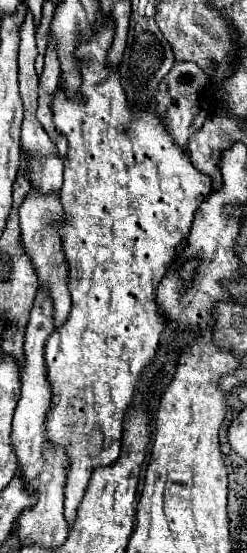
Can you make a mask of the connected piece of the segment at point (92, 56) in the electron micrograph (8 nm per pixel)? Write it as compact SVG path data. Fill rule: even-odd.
M103 20L93 42L83 42L77 48L83 76L81 94L85 96L85 102L67 100L61 88L53 98L55 126L69 140L69 152L63 160L65 182L59 192L63 204L59 234L69 264L67 286L73 306L67 322L59 330L53 330L45 344L47 382L51 386L45 436L51 446L65 448L69 460L65 480L65 520L69 528L75 524L77 506L83 500L93 470L119 458L123 444L123 416L133 406L133 396L139 388L141 376L155 358L159 334L166 326L155 304L157 284L161 282L163 272L169 272L169 266L177 262L183 240L189 236L193 216L199 204L213 190L211 180L195 170L189 156L173 144L155 112L129 110L129 102L119 84L119 74L105 62L111 40L111 22ZM95 428L103 432L103 444L97 456L89 456L87 446Z

